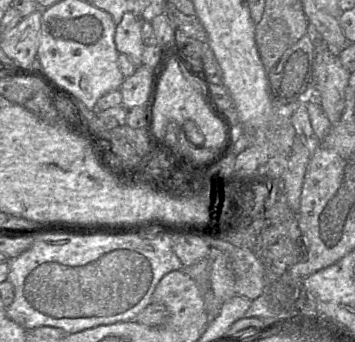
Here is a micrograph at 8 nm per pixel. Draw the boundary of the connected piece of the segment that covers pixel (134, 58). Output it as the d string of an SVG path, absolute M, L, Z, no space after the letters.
M126 12L121 22L116 25L114 41L118 53L125 54L137 67L142 65L145 45L141 38L142 18Z

